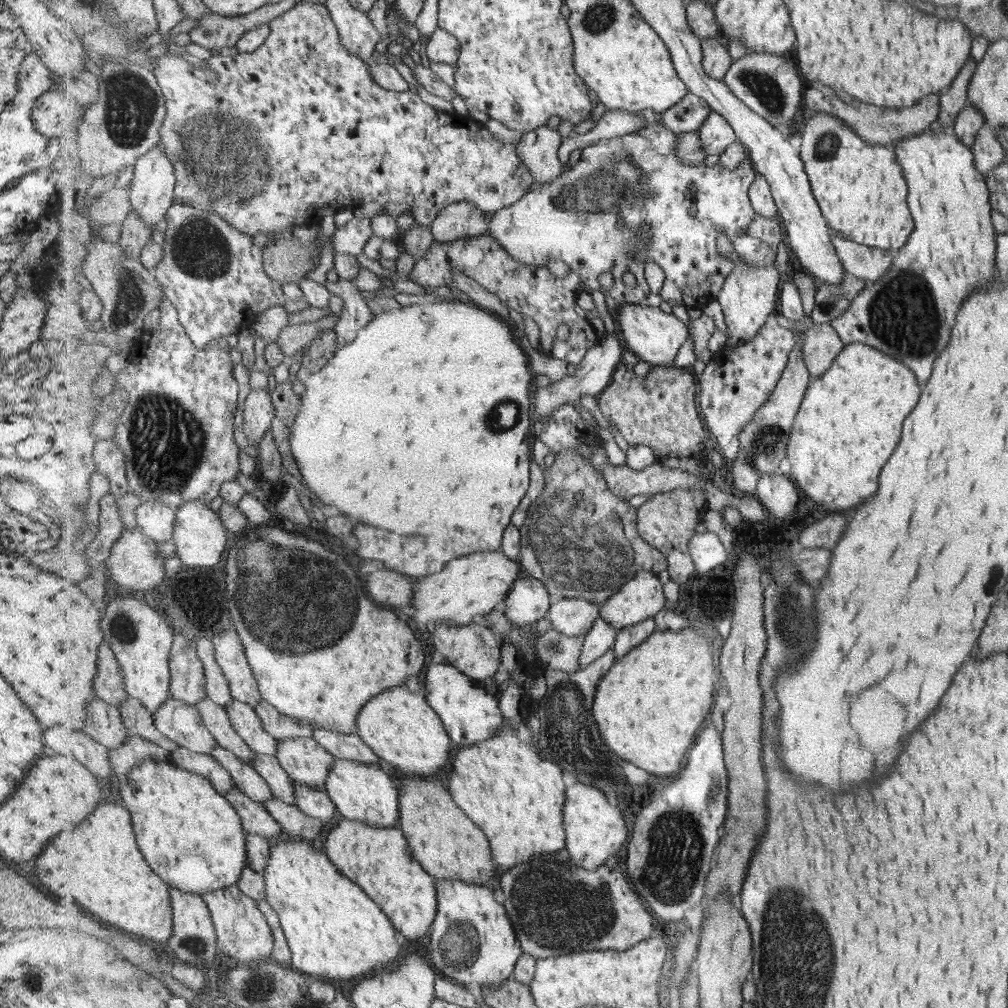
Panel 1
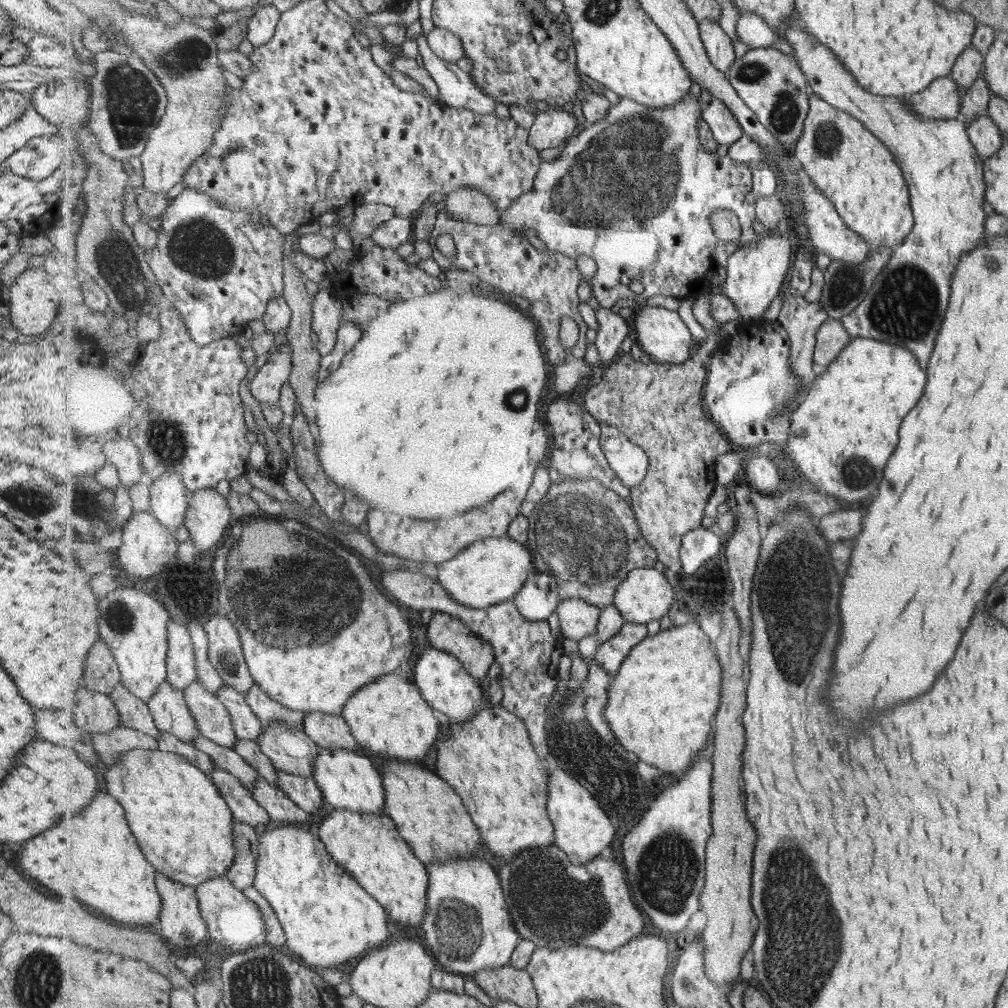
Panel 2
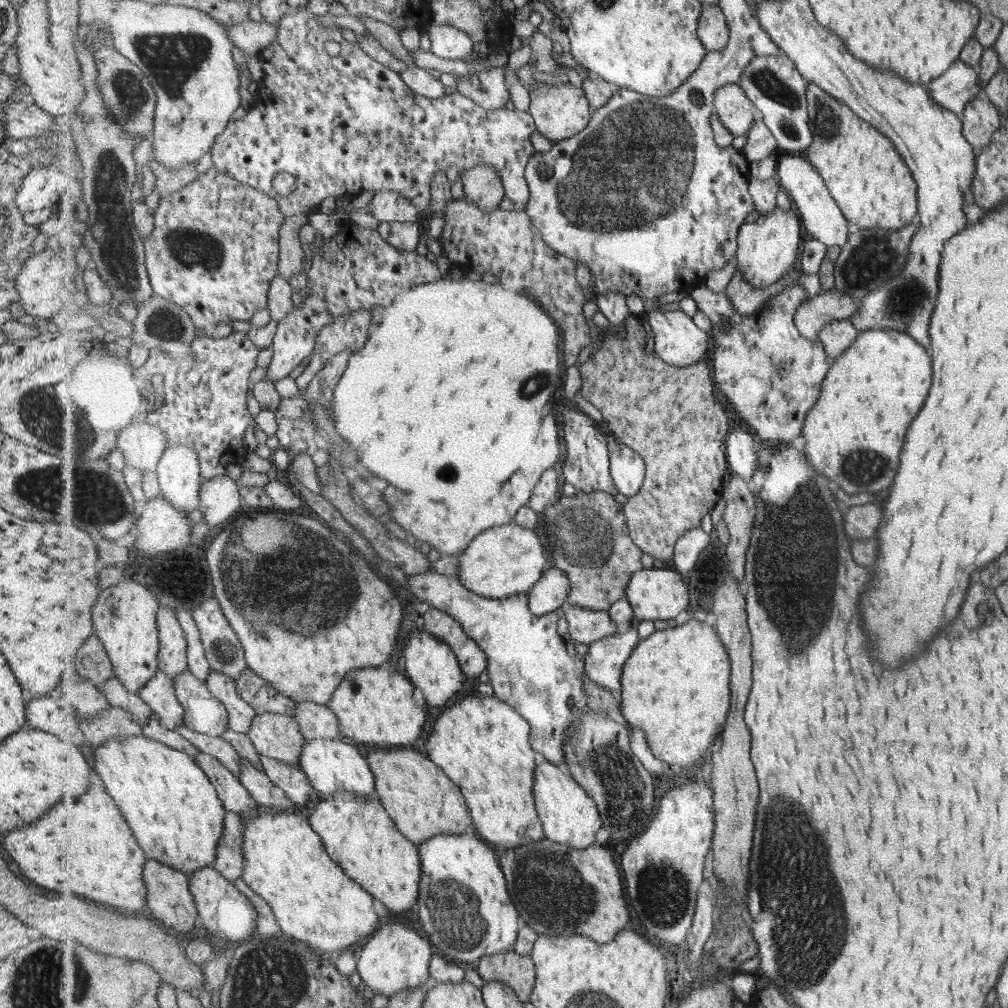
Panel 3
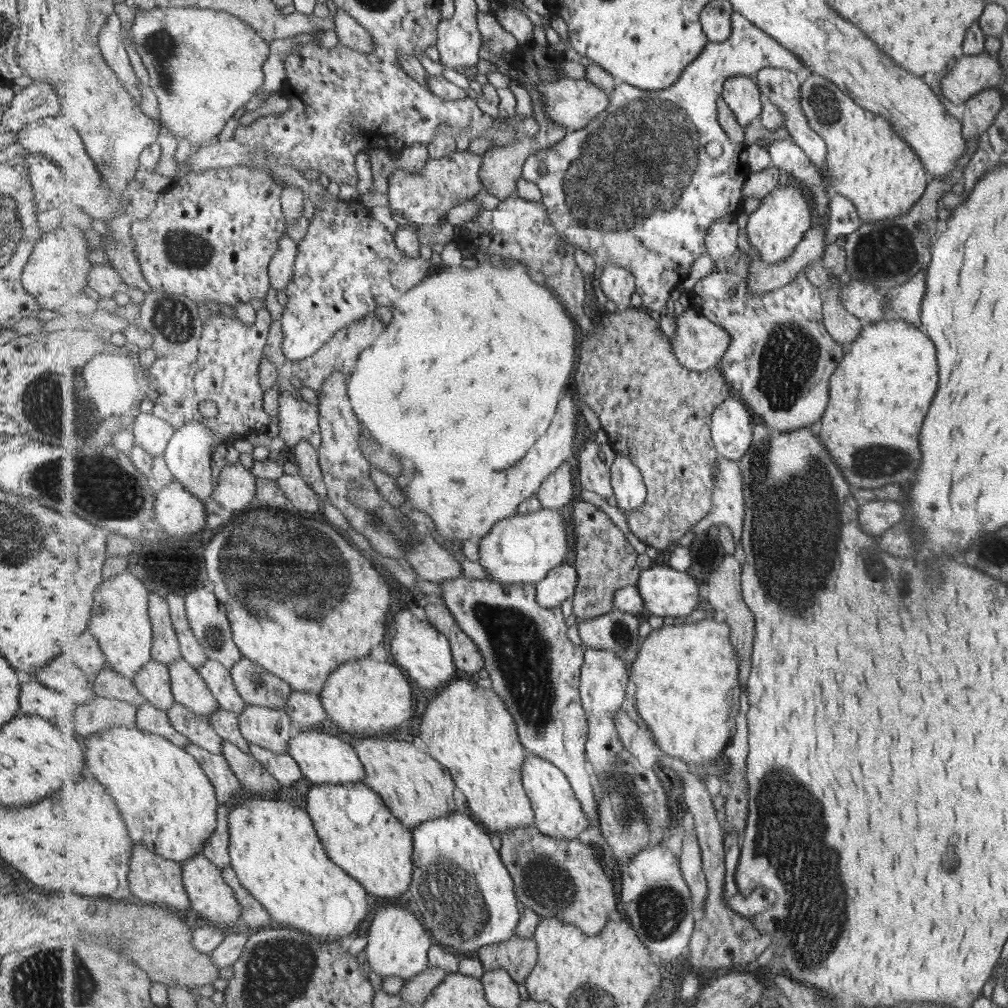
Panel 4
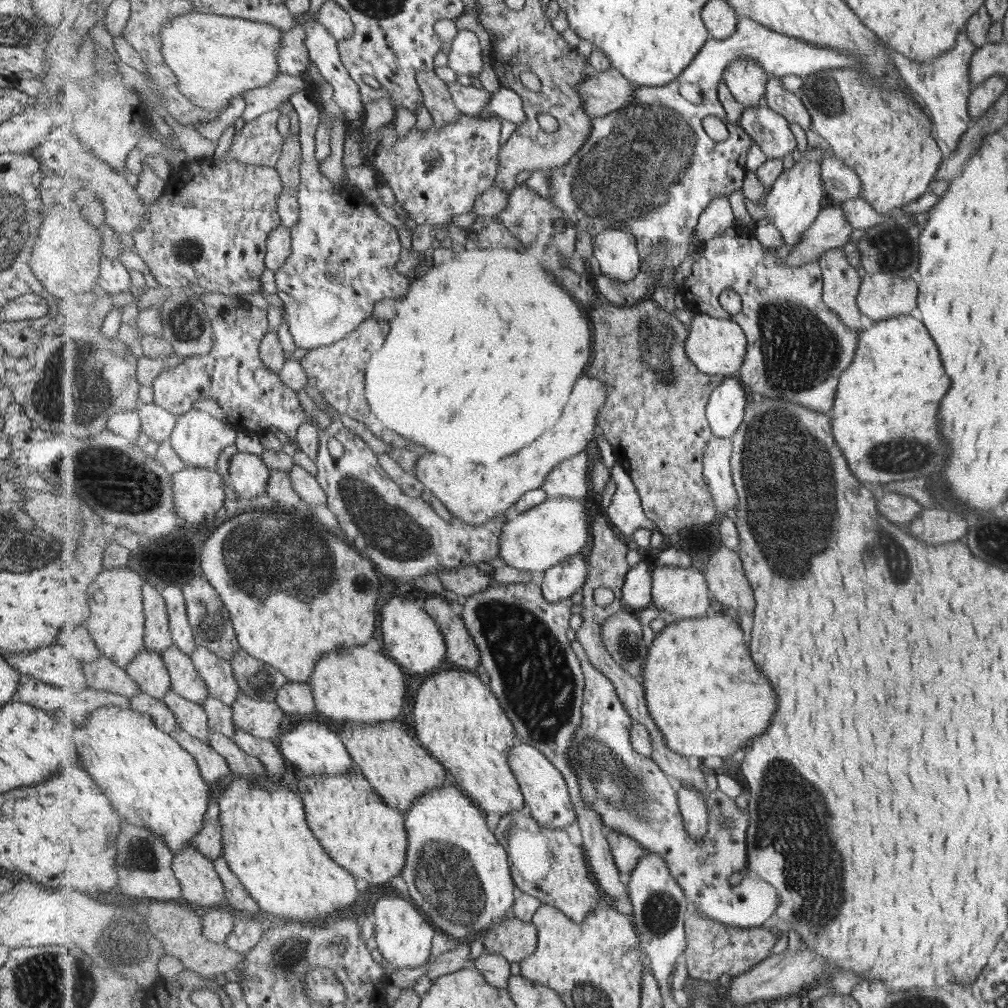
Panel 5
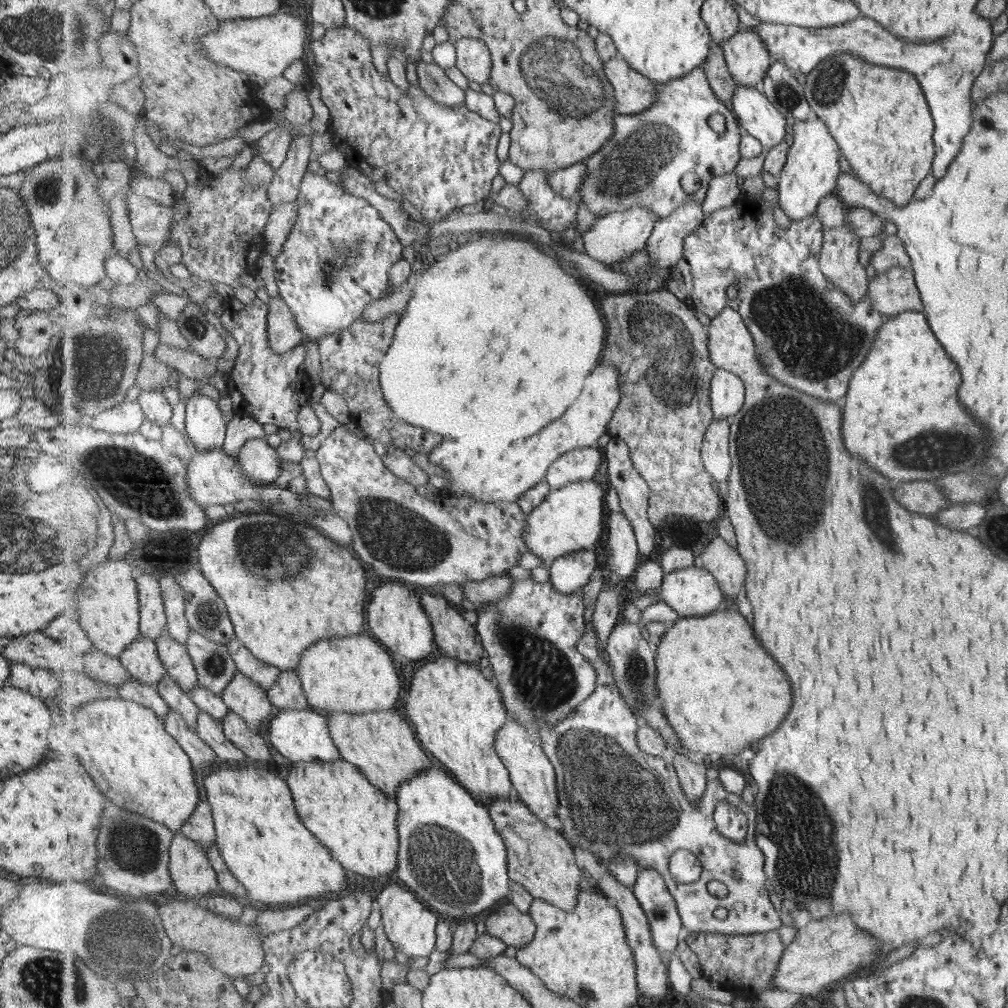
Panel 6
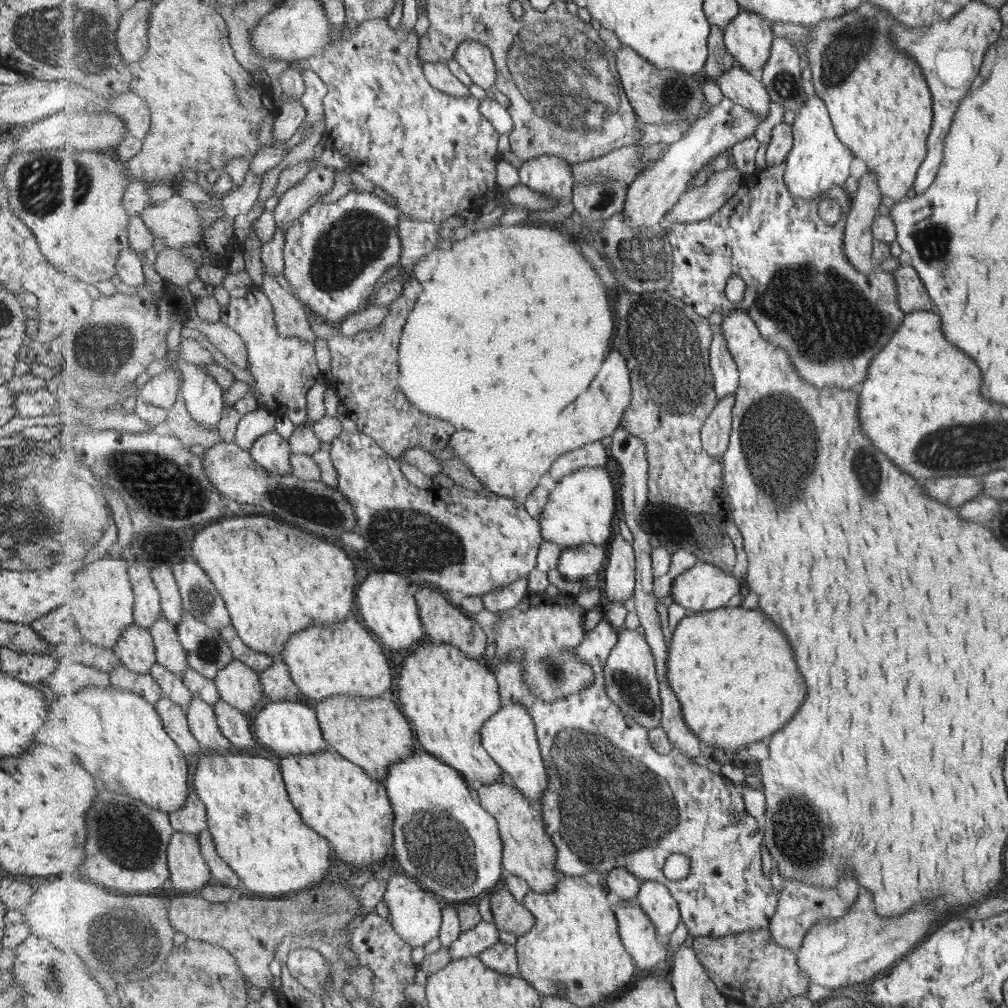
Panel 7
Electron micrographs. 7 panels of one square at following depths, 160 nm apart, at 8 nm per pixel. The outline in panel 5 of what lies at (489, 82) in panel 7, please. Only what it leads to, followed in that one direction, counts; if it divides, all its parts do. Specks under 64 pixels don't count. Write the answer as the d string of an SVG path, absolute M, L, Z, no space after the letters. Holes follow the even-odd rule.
M469 30L459 31L451 43L444 49L448 57L448 65L458 75L481 74L483 70L483 46L477 38L477 34Z

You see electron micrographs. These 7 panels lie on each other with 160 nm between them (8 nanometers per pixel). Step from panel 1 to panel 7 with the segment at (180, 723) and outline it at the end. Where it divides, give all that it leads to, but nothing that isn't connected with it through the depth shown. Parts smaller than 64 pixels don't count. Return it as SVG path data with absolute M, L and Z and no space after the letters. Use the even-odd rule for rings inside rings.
M131 623L114 646L121 664L132 671L149 674L151 667L158 662L156 646L150 629Z

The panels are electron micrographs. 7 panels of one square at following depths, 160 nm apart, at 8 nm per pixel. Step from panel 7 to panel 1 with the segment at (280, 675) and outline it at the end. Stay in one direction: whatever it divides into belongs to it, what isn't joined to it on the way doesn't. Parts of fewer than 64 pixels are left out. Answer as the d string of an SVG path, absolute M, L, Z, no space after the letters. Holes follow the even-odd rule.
M317 727L314 729L314 739L337 758L356 760L374 766L379 762L378 754L375 754L375 751L358 736L358 733L340 733Z

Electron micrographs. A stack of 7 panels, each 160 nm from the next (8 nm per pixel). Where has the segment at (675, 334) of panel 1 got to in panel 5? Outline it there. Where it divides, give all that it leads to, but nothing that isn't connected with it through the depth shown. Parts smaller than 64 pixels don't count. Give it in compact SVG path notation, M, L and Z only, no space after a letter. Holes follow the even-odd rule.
M695 313L690 324L686 351L689 358L705 374L724 377L739 376L745 357L748 355L748 336L737 322L726 318L715 318L705 313Z

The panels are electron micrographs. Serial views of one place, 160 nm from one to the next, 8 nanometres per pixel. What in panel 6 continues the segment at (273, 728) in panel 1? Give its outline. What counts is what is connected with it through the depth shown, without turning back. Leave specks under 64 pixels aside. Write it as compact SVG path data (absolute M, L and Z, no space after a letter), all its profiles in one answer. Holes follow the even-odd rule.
M235 637L228 645L229 652L236 662L237 668L265 690L279 678L282 669L259 660L246 646Z

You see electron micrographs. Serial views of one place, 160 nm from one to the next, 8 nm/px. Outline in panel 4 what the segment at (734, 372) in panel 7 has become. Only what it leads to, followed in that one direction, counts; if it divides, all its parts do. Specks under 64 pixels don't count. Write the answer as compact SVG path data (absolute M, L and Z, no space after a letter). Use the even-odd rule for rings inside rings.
M731 391L726 401L721 403L714 412L712 437L719 456L738 463L741 462L741 458L745 458L745 454L753 446L753 418L754 416L747 404L735 392Z

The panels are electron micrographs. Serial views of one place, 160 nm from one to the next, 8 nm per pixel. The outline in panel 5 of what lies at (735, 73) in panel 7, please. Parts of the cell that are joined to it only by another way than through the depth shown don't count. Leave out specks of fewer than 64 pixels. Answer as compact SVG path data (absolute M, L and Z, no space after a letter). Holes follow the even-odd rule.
M763 103L754 109L746 108L739 125L754 139L769 159L781 158L787 154L798 154L795 134L789 128L789 121Z

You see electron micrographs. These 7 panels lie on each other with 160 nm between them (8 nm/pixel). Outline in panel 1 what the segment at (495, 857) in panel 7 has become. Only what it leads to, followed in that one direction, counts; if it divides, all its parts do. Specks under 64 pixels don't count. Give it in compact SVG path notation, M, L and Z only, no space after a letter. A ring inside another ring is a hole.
M437 879L438 916L431 928L432 961L436 968L460 985L498 987L513 978L522 957L522 944L515 934L514 923L504 903L495 900L489 885L468 883L455 879Z

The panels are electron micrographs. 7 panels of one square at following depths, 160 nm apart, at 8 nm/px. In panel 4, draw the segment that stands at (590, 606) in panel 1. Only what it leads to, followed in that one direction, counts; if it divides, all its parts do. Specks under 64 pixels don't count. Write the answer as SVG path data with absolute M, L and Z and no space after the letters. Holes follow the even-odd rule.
M615 608L609 614L585 620L577 618L576 622L581 641L587 647L624 655L626 666L631 668L643 643L639 636L643 619L641 615Z

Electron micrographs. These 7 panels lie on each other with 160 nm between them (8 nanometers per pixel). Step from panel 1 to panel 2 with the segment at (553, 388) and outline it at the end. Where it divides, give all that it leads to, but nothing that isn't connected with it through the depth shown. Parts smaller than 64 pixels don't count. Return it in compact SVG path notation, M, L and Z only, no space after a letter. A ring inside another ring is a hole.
M601 306L595 311L599 329L594 346L599 352L600 365L607 366L622 354L621 346L631 328L621 313Z

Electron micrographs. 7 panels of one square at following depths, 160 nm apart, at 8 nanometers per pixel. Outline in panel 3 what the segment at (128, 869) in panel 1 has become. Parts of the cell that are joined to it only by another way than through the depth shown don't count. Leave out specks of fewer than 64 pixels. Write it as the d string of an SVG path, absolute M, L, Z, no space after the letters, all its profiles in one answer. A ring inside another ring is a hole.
M91 784L91 790L83 794L79 802L57 802L55 806L51 806L51 810L47 810L41 818L37 818L37 822L7 832L7 836L3 836L1 842L3 850L19 866L19 872L43 888L65 894L75 892L93 900L103 900L105 904L119 906L121 910L131 913L149 911L147 908L149 890L144 878L149 858L138 843L138 838L135 838L130 823L121 814L115 799L107 794L105 786Z

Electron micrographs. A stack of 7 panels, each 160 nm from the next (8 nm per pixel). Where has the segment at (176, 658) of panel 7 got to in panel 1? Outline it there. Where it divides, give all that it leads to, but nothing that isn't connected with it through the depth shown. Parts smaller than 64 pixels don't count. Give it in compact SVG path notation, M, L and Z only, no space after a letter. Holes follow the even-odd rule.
M208 696L196 706L202 714L206 727L218 740L218 744L240 756L246 763L254 763L256 753L235 730L230 714L224 706L213 702Z

